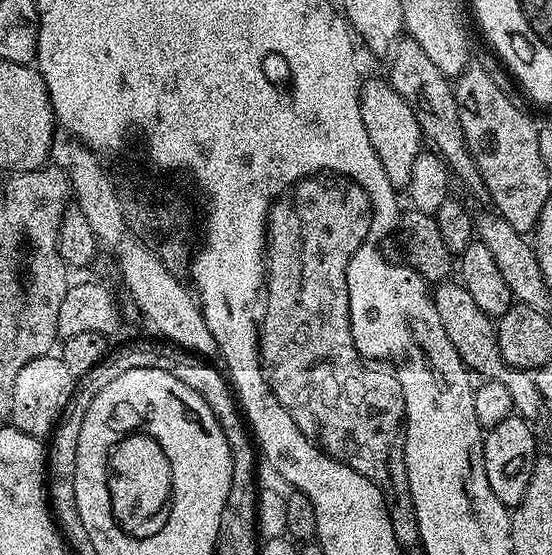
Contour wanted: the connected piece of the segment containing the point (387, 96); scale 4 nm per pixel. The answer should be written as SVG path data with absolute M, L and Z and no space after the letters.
M372 79L369 83L367 80L360 88L362 125L366 125L366 133L370 133L370 145L374 145L386 169L386 177L390 177L392 183L404 185L412 176L412 166L422 150L420 126L412 106L396 92L391 83L380 79Z

